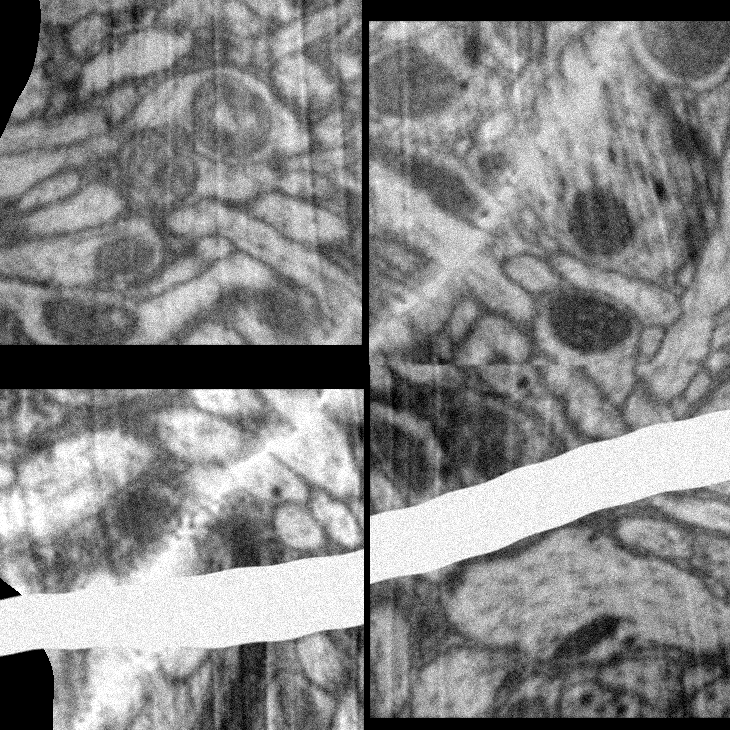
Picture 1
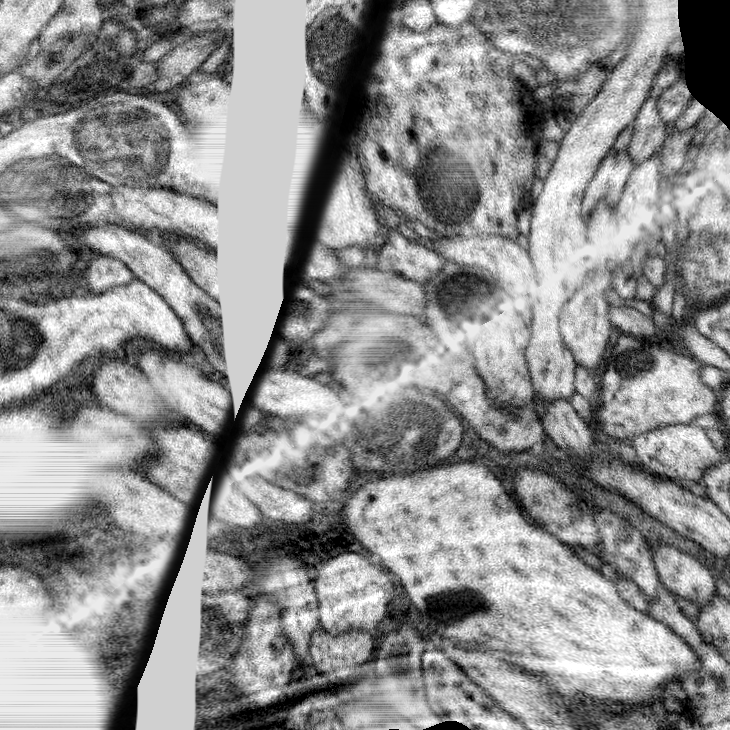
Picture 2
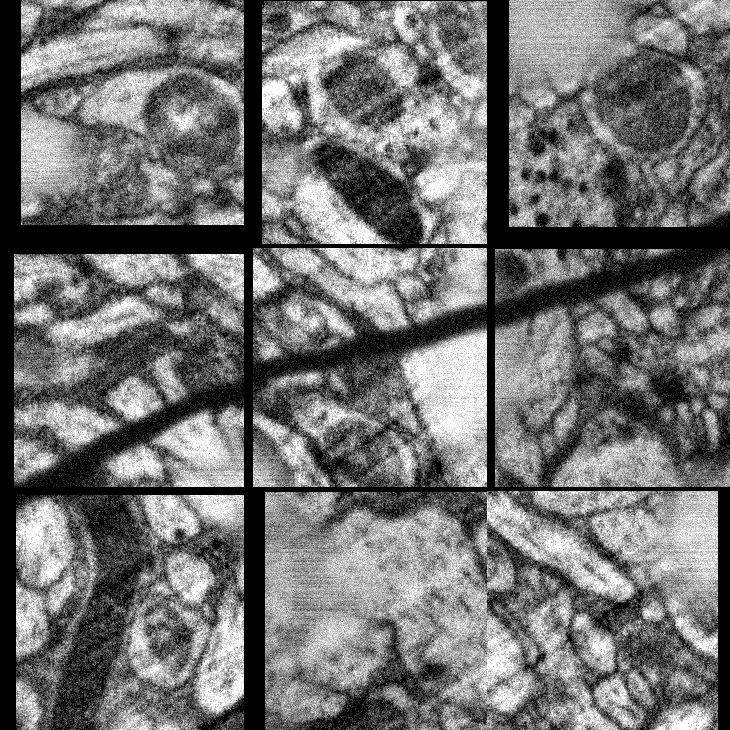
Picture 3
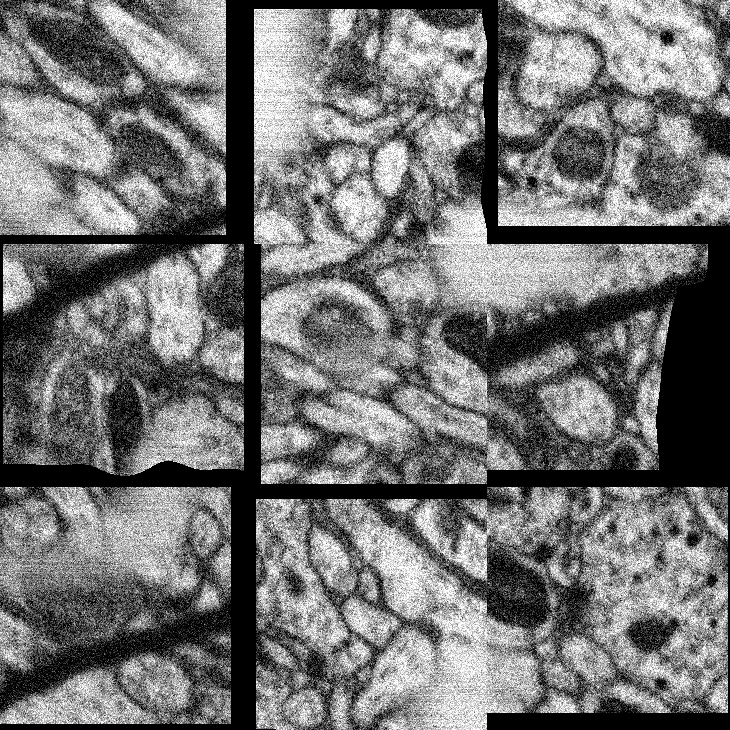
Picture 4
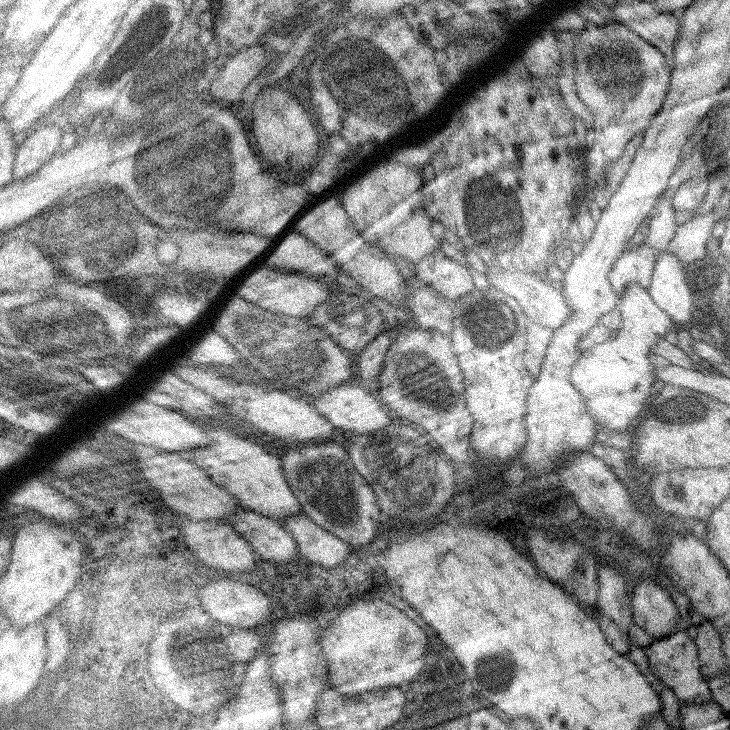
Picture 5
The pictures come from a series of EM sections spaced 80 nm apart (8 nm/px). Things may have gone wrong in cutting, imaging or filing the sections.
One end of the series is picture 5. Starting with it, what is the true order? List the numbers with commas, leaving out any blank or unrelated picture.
5, 2, 1, 3, 4

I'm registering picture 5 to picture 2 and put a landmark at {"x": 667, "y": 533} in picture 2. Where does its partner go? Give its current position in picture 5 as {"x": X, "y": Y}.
{"x": 656, "y": 572}

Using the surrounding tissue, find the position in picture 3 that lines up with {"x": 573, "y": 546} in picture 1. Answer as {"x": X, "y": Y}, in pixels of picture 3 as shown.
{"x": 443, "y": 552}

